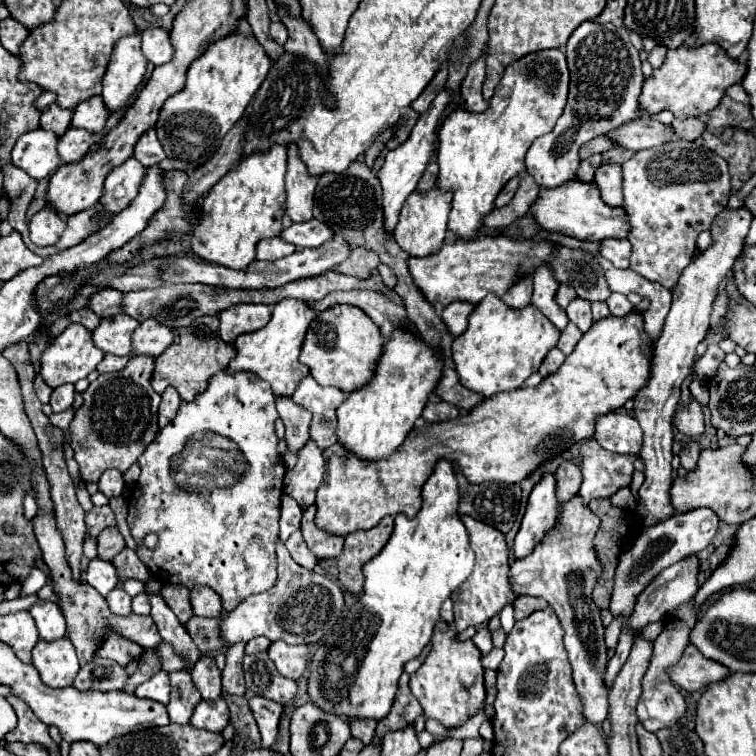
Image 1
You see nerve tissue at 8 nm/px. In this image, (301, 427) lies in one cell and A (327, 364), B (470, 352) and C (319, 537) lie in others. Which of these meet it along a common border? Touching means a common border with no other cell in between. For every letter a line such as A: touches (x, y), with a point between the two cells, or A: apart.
A: apart
B: apart
C: apart

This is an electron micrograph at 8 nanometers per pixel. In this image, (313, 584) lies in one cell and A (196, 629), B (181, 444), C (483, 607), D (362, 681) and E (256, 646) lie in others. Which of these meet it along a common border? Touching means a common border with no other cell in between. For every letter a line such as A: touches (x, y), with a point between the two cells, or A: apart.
A: touches (218, 635)
B: touches (265, 590)
C: apart
D: touches (331, 630)
E: touches (260, 636)

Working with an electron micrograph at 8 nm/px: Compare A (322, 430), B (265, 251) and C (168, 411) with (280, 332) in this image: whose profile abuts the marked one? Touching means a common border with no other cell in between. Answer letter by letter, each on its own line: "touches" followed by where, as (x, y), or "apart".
A: touches (298, 383)
B: apart
C: apart

